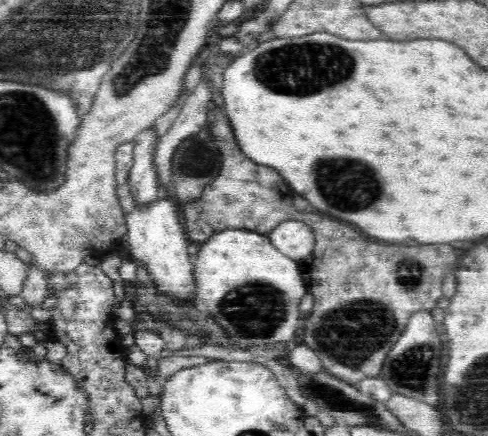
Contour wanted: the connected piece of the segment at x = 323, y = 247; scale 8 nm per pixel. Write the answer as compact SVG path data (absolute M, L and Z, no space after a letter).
M328 218L324 220L324 226L311 229L315 238L312 252L298 264L308 292L313 294L313 307L303 317L301 325L304 326L302 342L317 354L326 375L356 386L360 380L383 372L384 362L412 314L437 306L438 300L443 297L445 278L458 268L458 256L450 244L404 246L372 242L362 238L358 232L352 232L348 226Z

